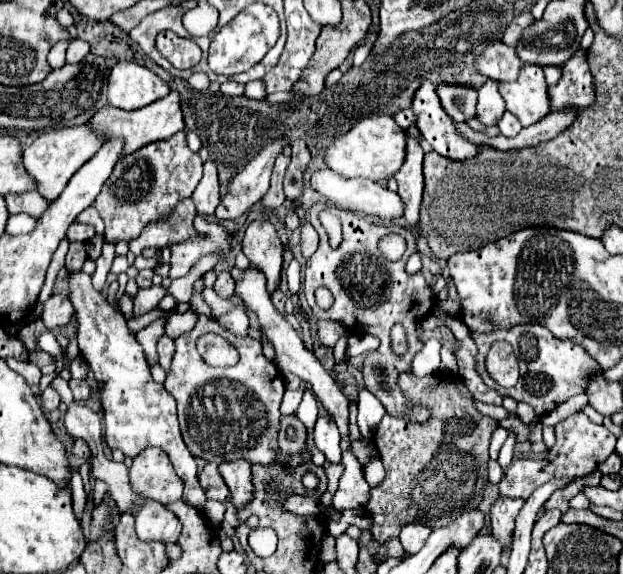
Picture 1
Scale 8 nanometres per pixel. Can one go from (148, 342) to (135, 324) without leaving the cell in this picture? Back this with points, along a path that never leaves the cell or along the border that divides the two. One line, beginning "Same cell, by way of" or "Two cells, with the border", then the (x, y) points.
Two cells, with the border (135, 334), (149, 326), (154, 320), (166, 317)

